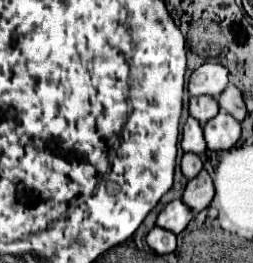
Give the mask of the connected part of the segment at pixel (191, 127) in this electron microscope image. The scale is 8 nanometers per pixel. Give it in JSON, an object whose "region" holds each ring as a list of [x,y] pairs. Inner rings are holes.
{"region":[[[194,118],[186,120],[180,146],[184,152],[192,152],[192,154],[202,154],[206,150],[206,142],[202,138],[202,126],[200,122],[194,122]]]}

